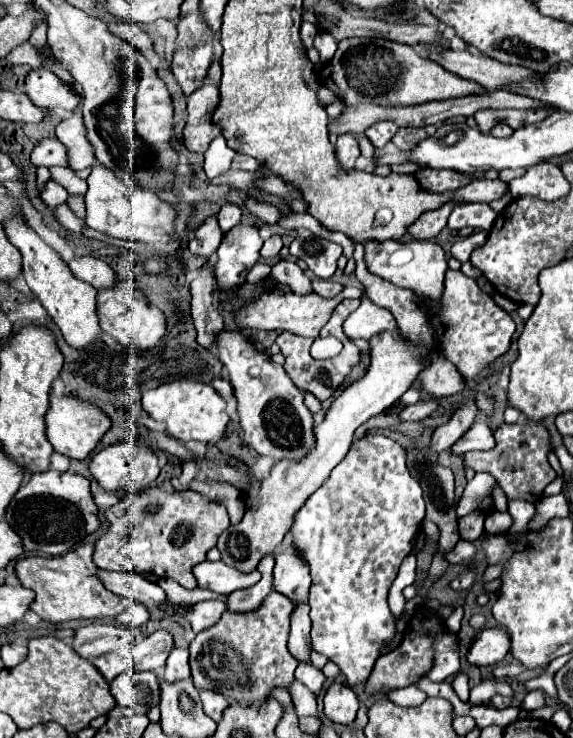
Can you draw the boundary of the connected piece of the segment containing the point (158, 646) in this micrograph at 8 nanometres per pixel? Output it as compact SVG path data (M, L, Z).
M159 629L151 633L133 649L133 655L131 655L133 669L161 673L171 649L173 649L173 637L167 631Z

